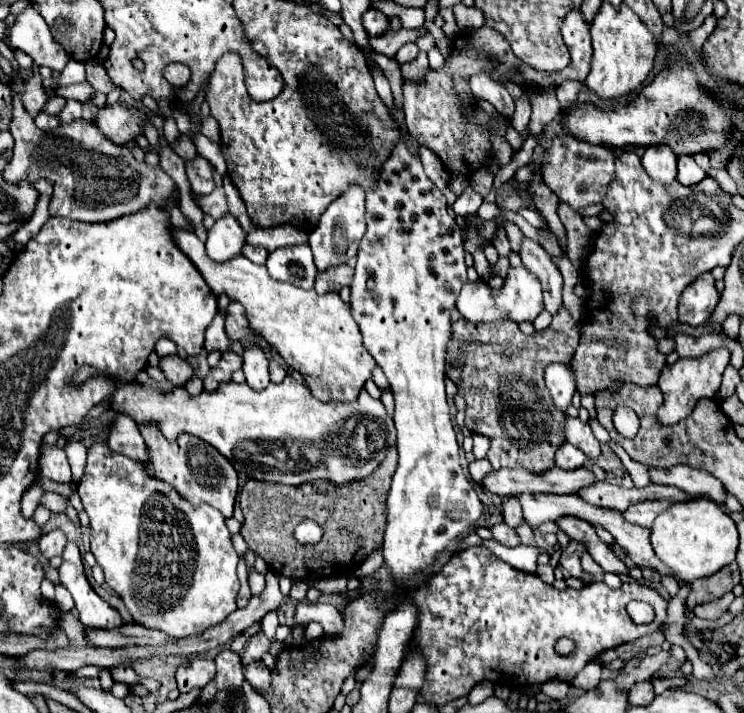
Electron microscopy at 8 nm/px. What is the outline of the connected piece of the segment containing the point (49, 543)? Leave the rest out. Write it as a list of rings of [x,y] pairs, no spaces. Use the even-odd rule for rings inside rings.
[[[53,529],[49,533],[43,533],[39,537],[39,549],[41,549],[41,555],[49,561],[53,559],[55,555],[61,555],[63,553],[63,547],[67,543],[67,537],[61,529]]]

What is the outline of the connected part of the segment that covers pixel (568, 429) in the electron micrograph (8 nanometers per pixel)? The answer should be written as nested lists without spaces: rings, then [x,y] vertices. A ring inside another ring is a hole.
[[[567,417],[565,421],[565,433],[567,433],[567,441],[571,445],[575,445],[577,449],[581,449],[589,459],[597,459],[601,453],[601,445],[595,439],[589,423],[581,423],[577,417]]]

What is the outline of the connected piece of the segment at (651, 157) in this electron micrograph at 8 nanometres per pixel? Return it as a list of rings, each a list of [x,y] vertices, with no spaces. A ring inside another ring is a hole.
[[[647,147],[641,163],[655,181],[673,183],[677,177],[677,155],[669,147]]]

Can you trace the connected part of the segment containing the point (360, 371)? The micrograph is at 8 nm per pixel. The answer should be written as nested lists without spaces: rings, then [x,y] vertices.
[[[173,229],[175,241],[179,245],[179,249],[195,263],[195,267],[201,271],[203,279],[207,281],[207,285],[217,293],[227,293],[229,299],[239,301],[247,315],[249,315],[249,323],[253,327],[253,331],[257,331],[265,341],[271,343],[271,347],[275,347],[281,357],[285,359],[285,363],[299,371],[305,377],[305,385],[311,389],[311,393],[317,399],[345,399],[345,401],[353,401],[359,397],[359,391],[363,389],[363,385],[371,379],[371,373],[375,369],[375,359],[369,355],[369,351],[363,345],[361,339],[361,331],[351,315],[351,307],[347,303],[341,301],[341,297],[337,293],[329,293],[329,295],[317,295],[313,289],[305,291],[287,283],[277,283],[273,279],[269,279],[265,265],[255,265],[249,259],[241,257],[233,257],[231,261],[225,263],[217,263],[213,261],[207,253],[205,253],[205,243],[197,239],[197,235],[193,231],[179,231]]]

